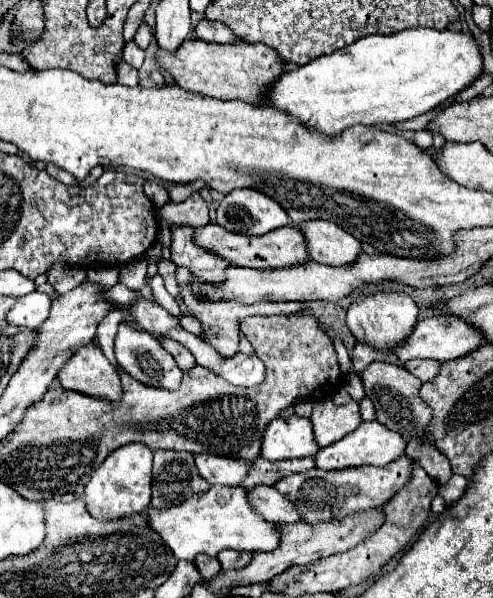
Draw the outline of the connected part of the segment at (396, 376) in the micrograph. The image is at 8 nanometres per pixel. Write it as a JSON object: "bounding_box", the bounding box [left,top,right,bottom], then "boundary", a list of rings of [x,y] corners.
{"bounding_box":[359,362,431,440],"boundary":[[[371,362],[359,374],[359,378],[363,382],[365,396],[373,402],[377,420],[381,424],[385,424],[387,428],[399,432],[405,440],[409,440],[409,438],[421,438],[423,436],[425,426],[431,420],[431,410],[419,398],[421,382],[415,376],[411,376],[405,368],[399,368],[399,366],[389,364],[389,362]]]}

